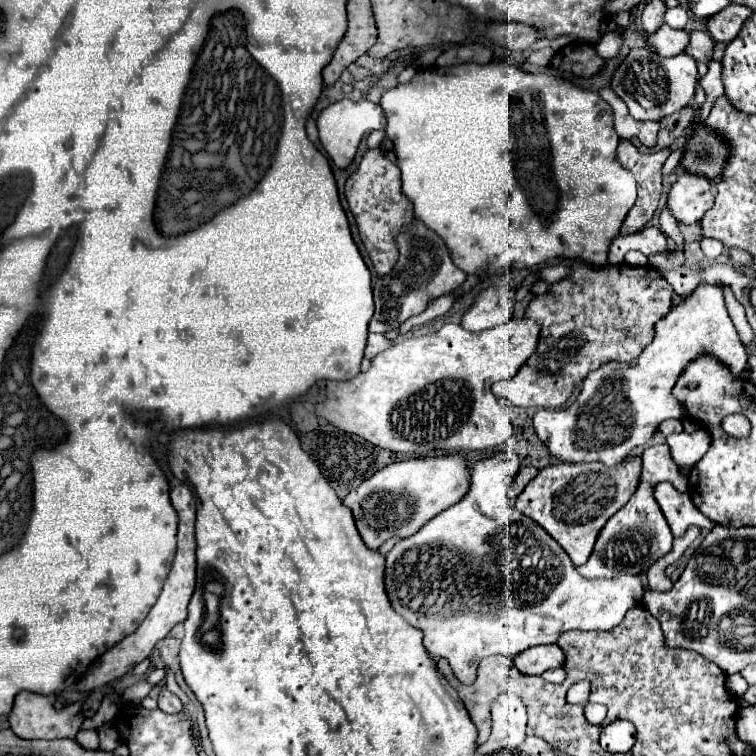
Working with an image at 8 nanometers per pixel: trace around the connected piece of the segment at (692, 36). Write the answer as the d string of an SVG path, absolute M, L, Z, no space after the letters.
M695 30L689 32L689 44L687 44L685 52L695 58L697 66L699 66L699 76L705 74L705 68L711 60L711 54L713 54L713 46L715 46L715 42L709 34L695 32Z

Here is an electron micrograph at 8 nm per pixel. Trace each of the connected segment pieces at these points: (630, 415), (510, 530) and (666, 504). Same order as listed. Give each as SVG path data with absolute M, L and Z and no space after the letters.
M699 284L695 292L673 306L673 310L659 320L655 328L653 342L639 354L637 364L621 364L621 362L607 362L601 364L595 372L589 372L581 384L581 392L577 400L565 410L537 410L533 416L533 428L539 440L549 448L551 456L563 462L603 462L605 466L621 464L629 452L639 446L647 444L653 434L657 432L659 424L667 418L685 420L689 418L685 406L671 394L677 378L681 372L701 356L715 356L723 366L729 368L733 376L739 376L747 366L747 352L739 342L737 328L731 322L731 316L725 306L725 296L719 286Z
M501 452L479 460L469 476L469 492L451 508L429 520L419 532L399 540L387 554L385 590L397 614L425 632L423 646L431 658L445 658L463 684L475 680L477 664L491 654L513 658L525 648L553 644L567 630L611 630L625 612L641 604L643 586L635 574L615 578L583 578L565 550L533 520L517 512L507 492L519 472L515 452Z
M671 482L657 484L655 500L661 506L675 538L681 538L689 526L701 526L701 528L713 526L713 522L705 518L691 502L691 496L679 492Z

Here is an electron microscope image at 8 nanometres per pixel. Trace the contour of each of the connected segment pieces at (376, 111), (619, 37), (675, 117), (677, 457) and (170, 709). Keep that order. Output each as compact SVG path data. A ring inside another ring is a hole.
M343 98L331 106L327 106L319 118L317 118L317 132L319 132L319 140L323 144L323 148L327 150L327 154L331 156L331 160L339 166L339 168L347 168L357 152L357 146L363 138L365 132L371 130L383 130L385 128L385 114L379 104L374 104L366 99L353 102L349 98Z
M619 26L617 30L607 32L599 40L599 44L595 46L595 50L597 50L597 56L601 56L605 62L609 62L609 60L613 60L619 54L621 46L623 46L623 28Z
M685 106L685 108L681 108L679 112L675 112L675 114L671 114L671 116L665 116L665 118L661 118L659 120L659 124L661 124L661 128L659 128L659 136L657 136L657 144L649 150L649 148L645 148L641 142L637 142L637 138L633 136L633 138L629 138L629 142L639 150L639 152L659 152L661 148L667 148L667 146L671 146L681 134L683 134L683 130L687 128L687 124L689 124L689 120L693 118L693 114L695 114L695 108L693 106Z
M697 430L695 434L671 434L667 436L667 444L671 448L671 456L679 466L693 466L707 452L711 444L711 436L705 430Z
M163 688L161 694L159 694L159 708L163 712L167 712L167 714L179 714L183 710L183 704L181 704L181 700L173 692Z

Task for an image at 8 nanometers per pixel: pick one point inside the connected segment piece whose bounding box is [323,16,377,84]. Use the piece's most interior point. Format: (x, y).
(362, 33)

